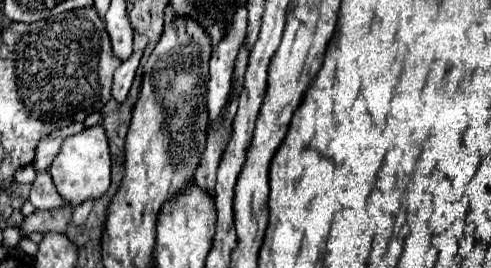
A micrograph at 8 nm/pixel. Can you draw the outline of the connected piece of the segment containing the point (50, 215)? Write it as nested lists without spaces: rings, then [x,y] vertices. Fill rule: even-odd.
[[[64,203],[60,209],[54,209],[54,211],[34,211],[32,215],[28,215],[22,221],[20,229],[22,229],[24,237],[28,237],[34,231],[40,231],[40,233],[66,231],[66,227],[72,221],[72,211],[74,211],[74,207],[68,203]]]

